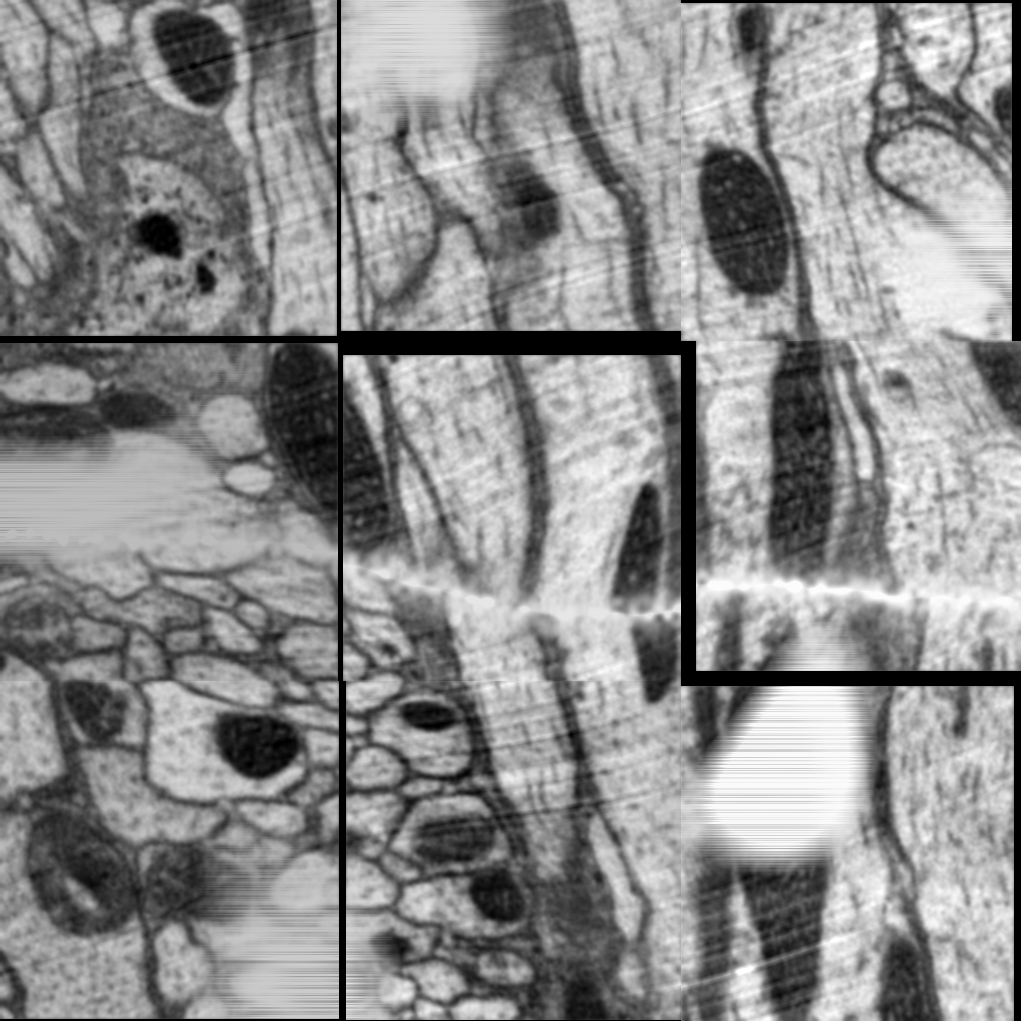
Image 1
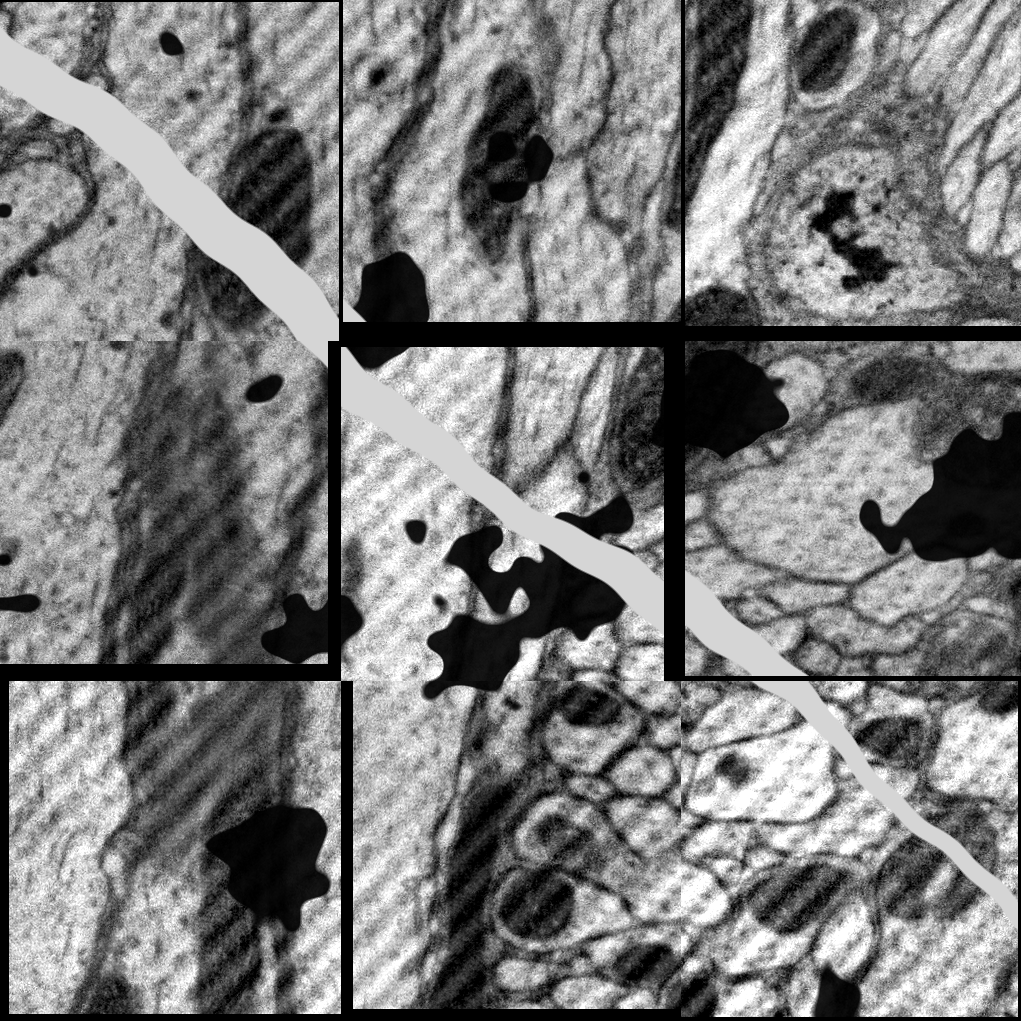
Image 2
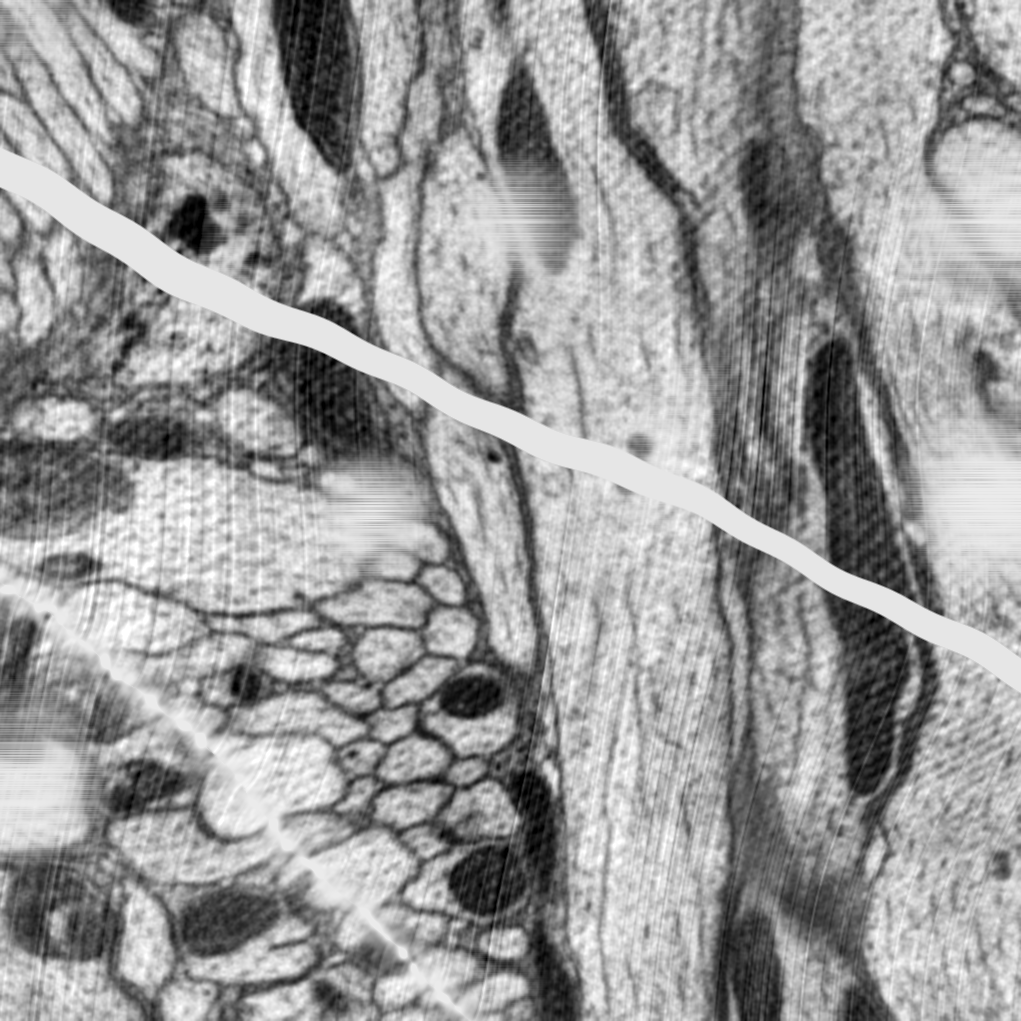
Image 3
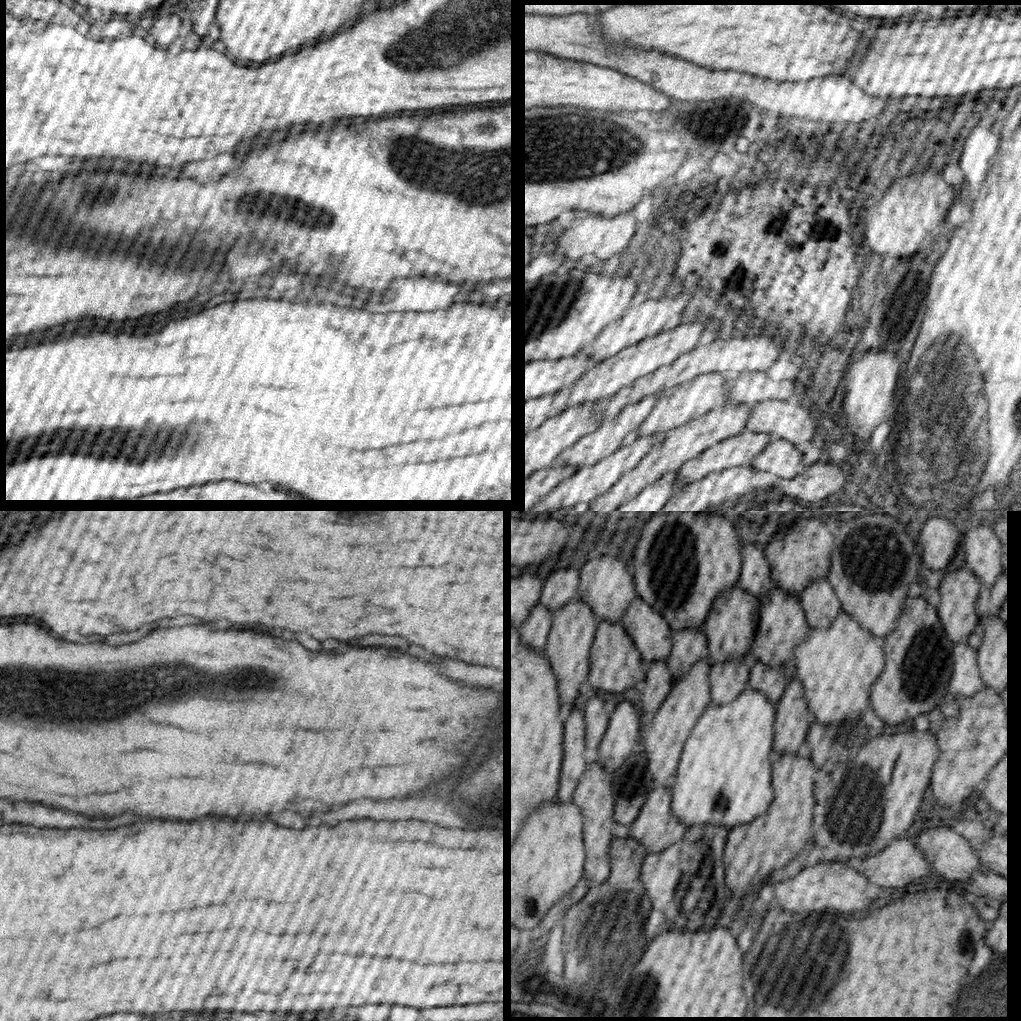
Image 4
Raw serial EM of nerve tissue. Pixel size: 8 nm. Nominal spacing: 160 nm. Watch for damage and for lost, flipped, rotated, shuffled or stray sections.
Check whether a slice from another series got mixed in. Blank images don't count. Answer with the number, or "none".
none

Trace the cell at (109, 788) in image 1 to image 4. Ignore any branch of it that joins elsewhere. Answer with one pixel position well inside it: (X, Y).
(753, 852)

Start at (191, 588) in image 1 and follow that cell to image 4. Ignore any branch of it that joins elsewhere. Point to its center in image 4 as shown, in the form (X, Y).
(574, 744)

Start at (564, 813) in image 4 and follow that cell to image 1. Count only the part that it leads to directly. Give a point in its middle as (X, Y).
(96, 561)

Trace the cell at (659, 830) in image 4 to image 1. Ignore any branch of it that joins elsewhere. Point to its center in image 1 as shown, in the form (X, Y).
(144, 656)

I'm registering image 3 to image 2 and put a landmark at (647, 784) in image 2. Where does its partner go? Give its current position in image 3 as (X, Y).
(388, 777)

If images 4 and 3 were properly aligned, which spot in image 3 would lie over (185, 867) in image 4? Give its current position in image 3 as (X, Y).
(682, 687)

